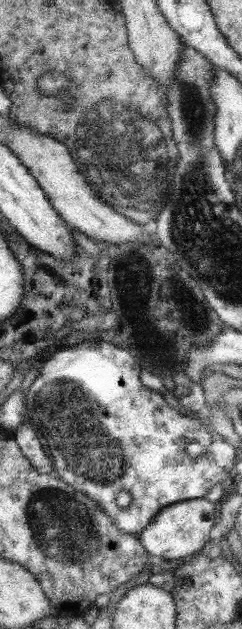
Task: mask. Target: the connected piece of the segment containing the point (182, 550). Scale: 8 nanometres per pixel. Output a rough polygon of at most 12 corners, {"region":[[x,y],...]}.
{"region":[[206,497],[164,508],[139,535],[151,556],[208,546],[218,510]]}

